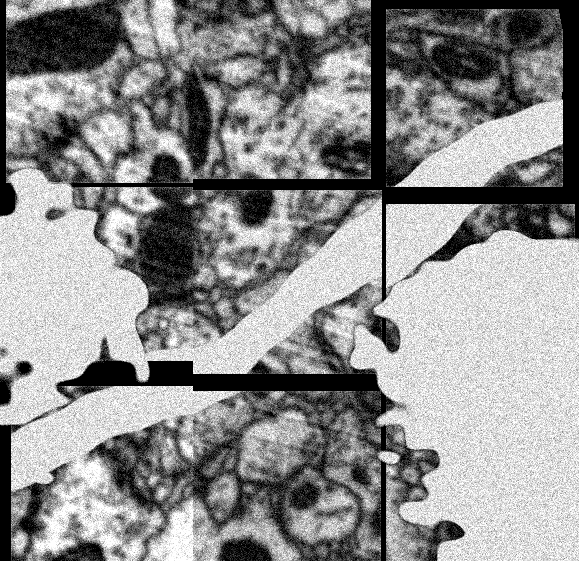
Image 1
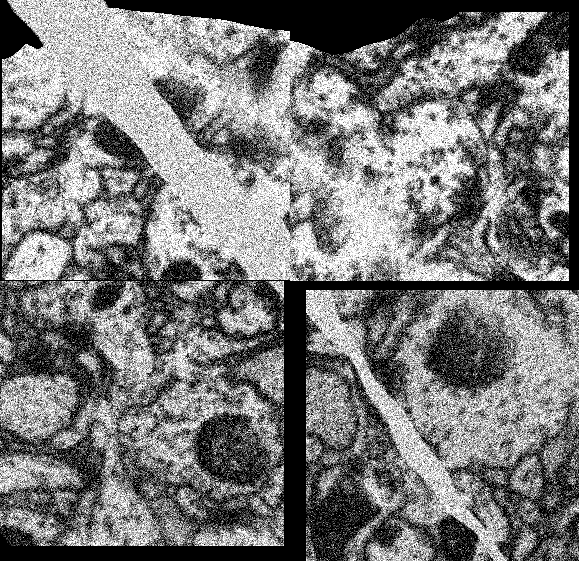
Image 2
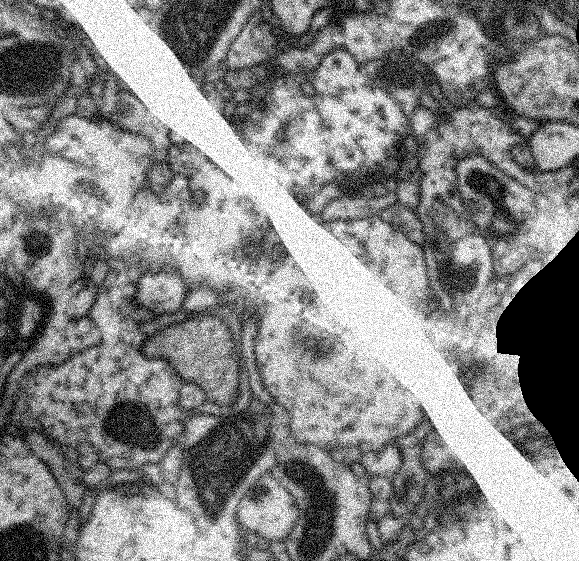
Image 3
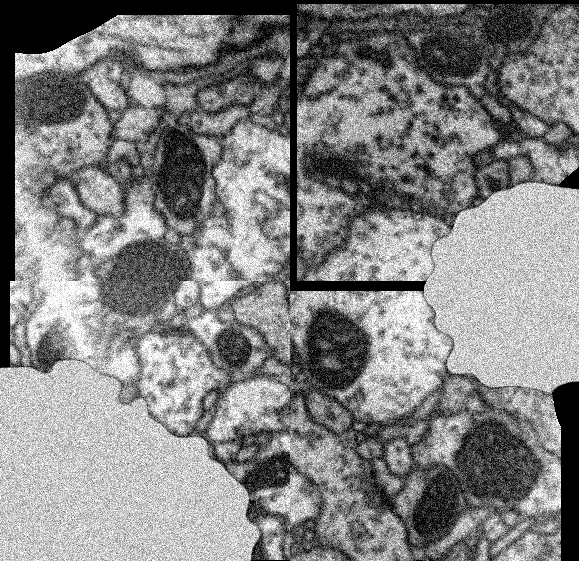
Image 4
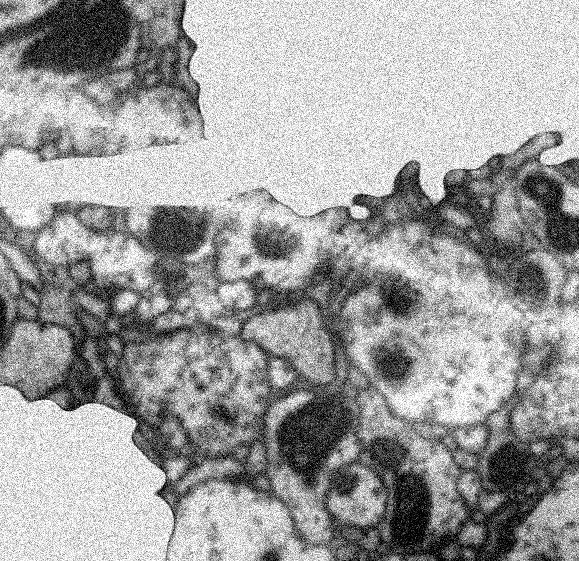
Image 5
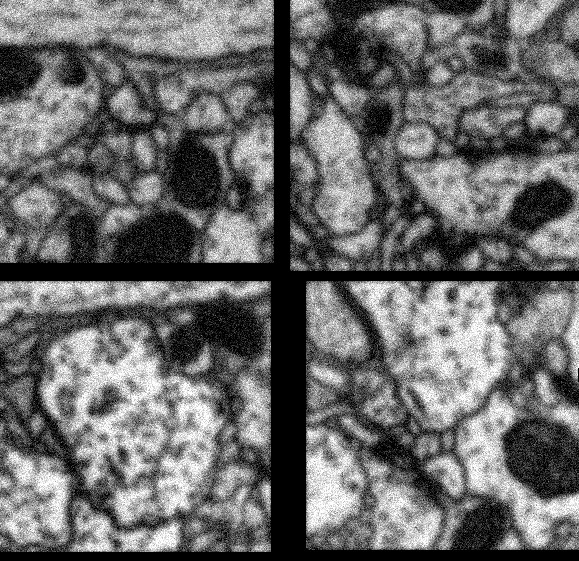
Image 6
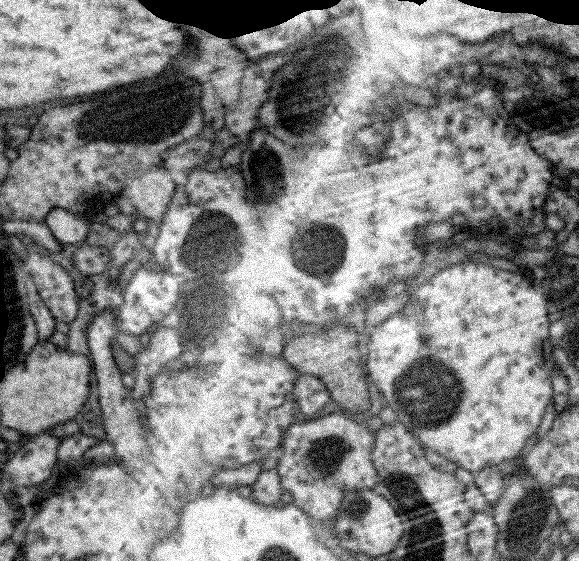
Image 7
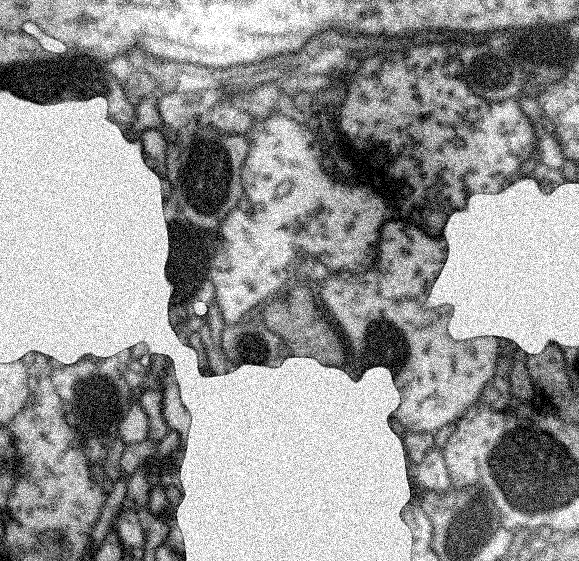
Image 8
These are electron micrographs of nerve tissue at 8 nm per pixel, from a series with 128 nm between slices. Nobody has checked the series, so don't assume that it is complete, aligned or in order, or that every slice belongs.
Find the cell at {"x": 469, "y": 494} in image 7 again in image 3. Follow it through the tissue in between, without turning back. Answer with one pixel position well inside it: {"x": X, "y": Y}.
{"x": 382, "y": 488}

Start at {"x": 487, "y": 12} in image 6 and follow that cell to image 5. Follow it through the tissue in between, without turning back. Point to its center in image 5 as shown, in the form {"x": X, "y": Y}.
{"x": 239, "y": 295}

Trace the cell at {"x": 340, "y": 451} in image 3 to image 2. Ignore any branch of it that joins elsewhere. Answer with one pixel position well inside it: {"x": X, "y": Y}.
{"x": 495, "y": 478}

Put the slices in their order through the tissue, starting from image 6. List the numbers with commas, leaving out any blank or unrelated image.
6, 8, 4, 1, 7, 5, 3, 2

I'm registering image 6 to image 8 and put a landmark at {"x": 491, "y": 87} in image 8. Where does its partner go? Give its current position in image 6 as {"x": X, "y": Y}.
{"x": 183, "y": 358}

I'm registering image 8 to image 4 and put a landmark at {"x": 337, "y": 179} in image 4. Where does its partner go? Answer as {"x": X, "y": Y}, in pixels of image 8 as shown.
{"x": 369, "y": 183}

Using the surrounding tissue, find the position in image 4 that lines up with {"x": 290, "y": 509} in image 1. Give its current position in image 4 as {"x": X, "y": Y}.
{"x": 277, "y": 476}

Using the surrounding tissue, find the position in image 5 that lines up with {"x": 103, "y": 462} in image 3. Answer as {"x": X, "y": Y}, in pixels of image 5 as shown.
{"x": 195, "y": 449}

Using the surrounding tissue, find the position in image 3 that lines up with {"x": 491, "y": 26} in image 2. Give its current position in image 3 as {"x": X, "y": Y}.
{"x": 392, "y": 8}

